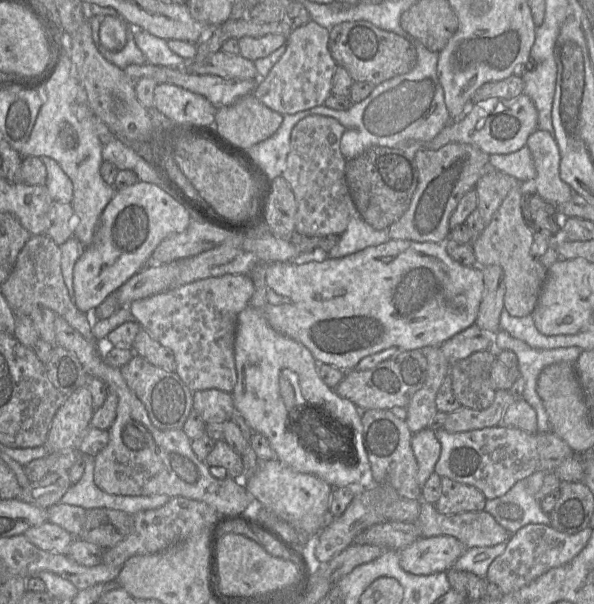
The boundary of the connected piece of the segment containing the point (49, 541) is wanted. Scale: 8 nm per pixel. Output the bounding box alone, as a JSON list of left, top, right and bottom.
[23,522,74,555]

